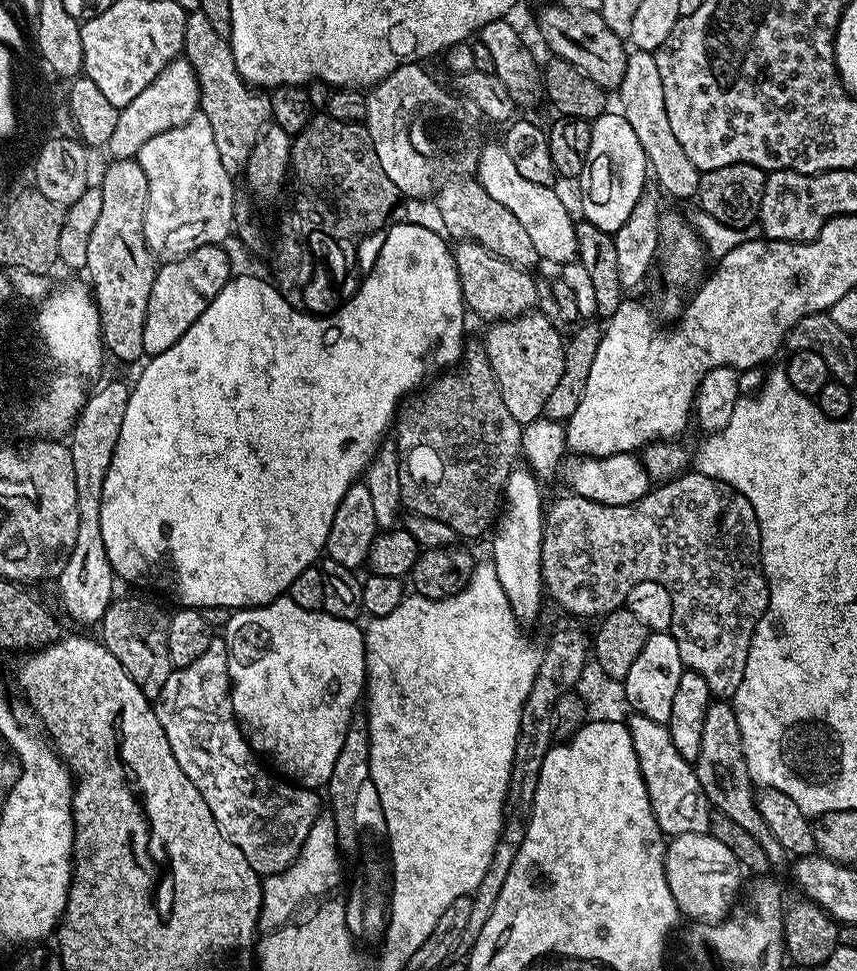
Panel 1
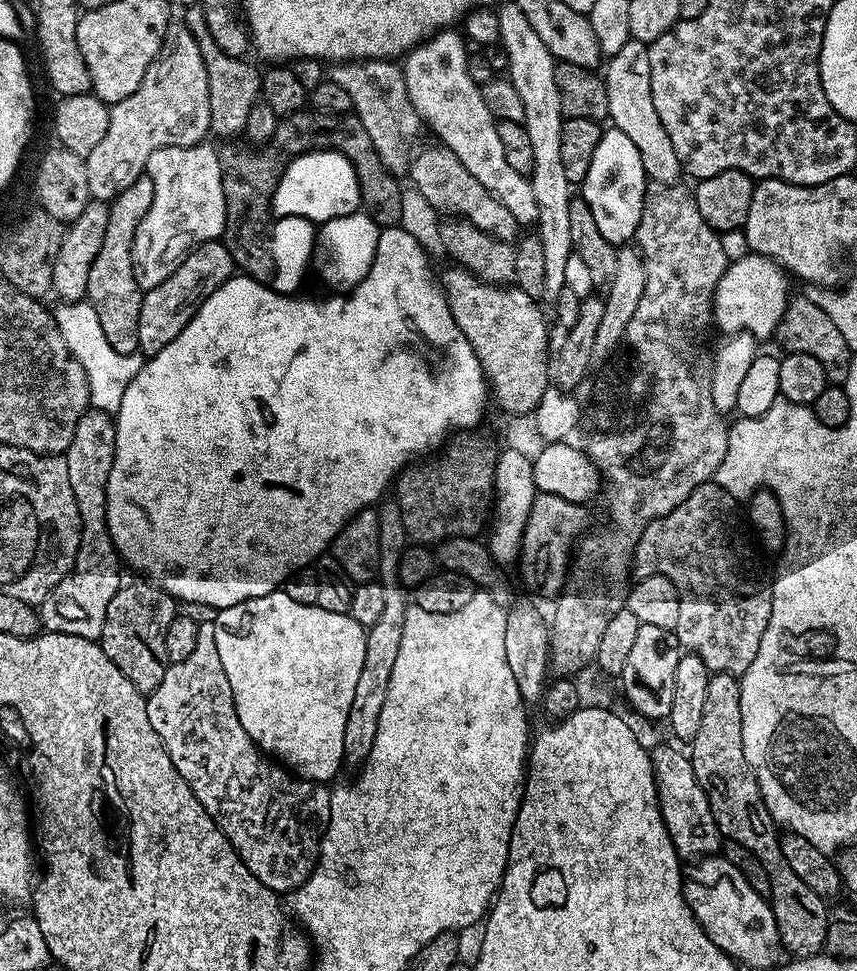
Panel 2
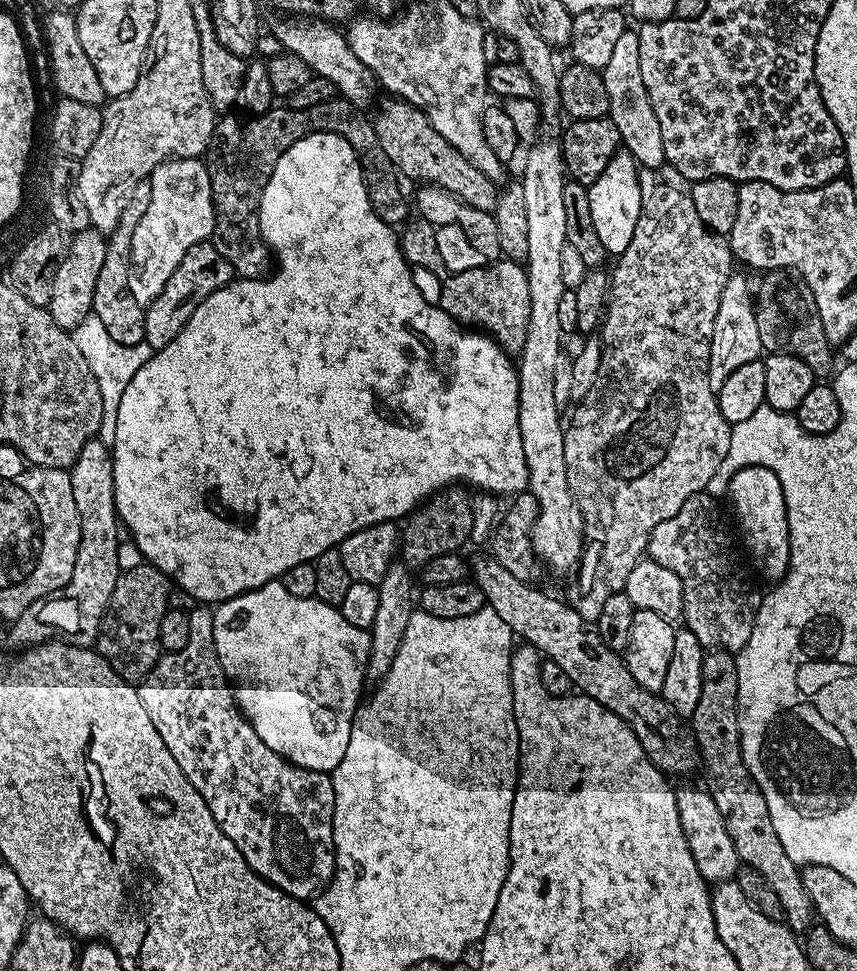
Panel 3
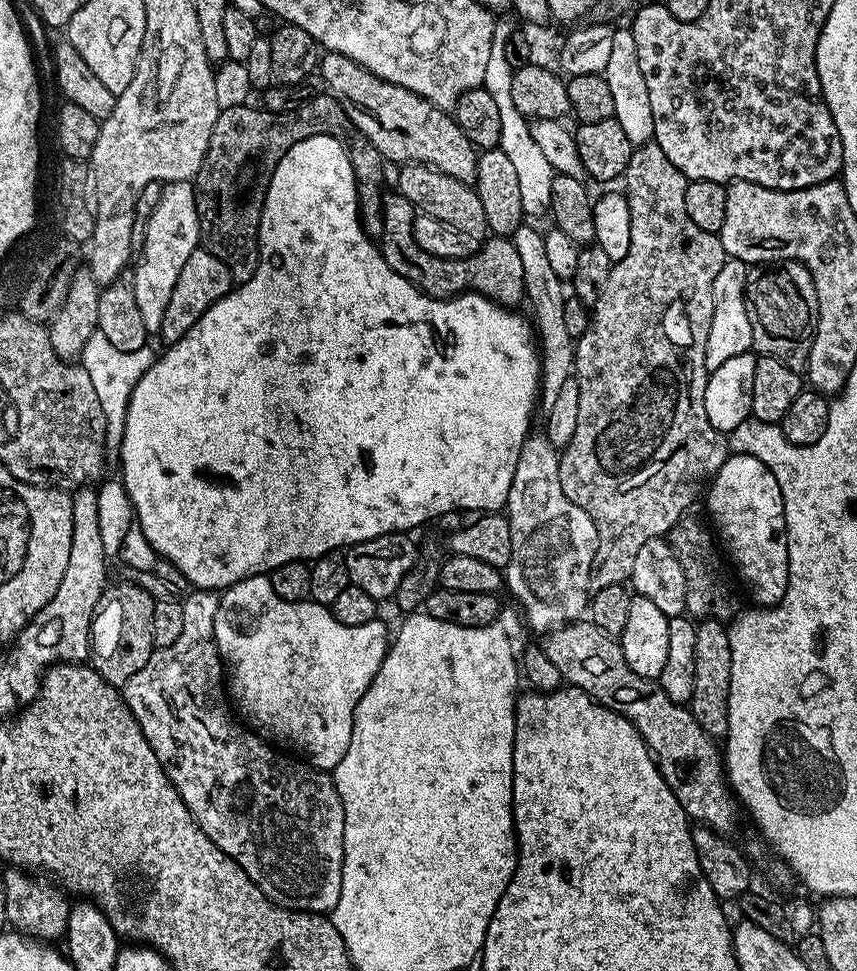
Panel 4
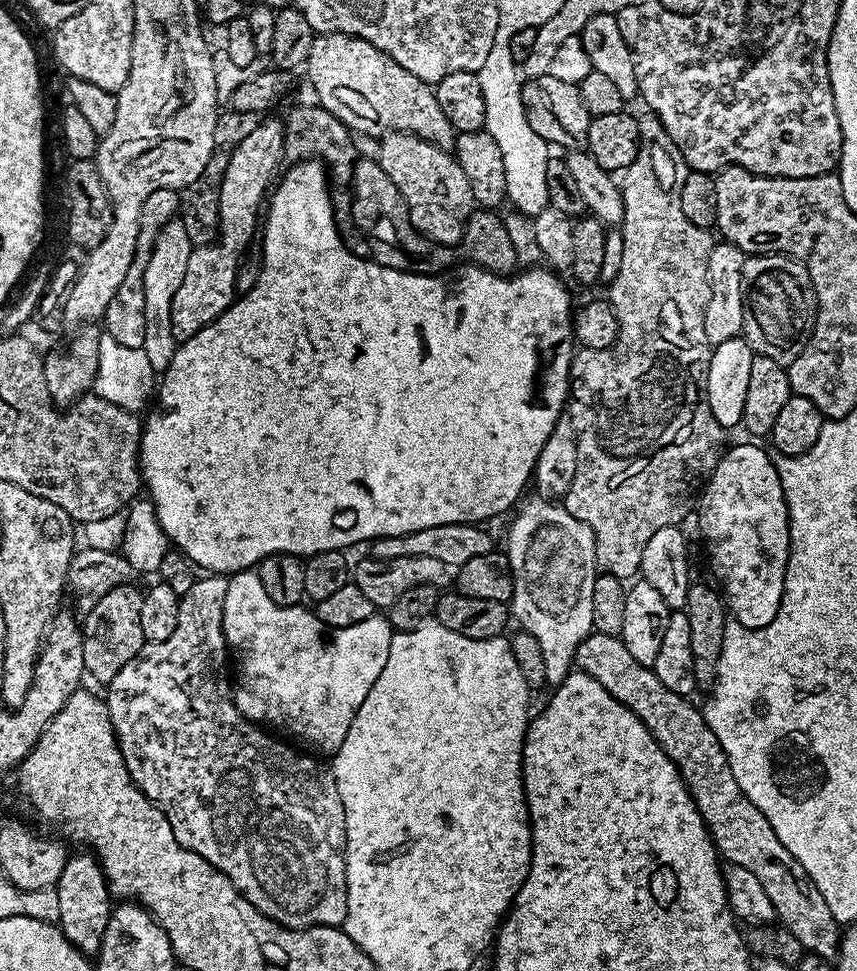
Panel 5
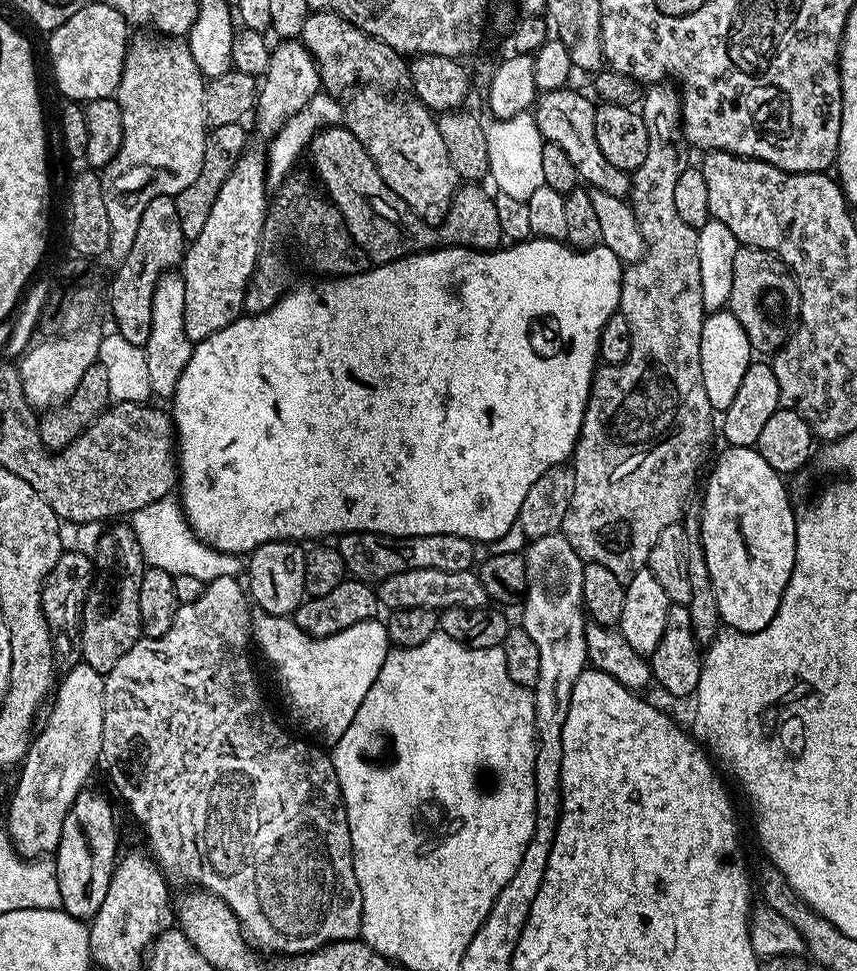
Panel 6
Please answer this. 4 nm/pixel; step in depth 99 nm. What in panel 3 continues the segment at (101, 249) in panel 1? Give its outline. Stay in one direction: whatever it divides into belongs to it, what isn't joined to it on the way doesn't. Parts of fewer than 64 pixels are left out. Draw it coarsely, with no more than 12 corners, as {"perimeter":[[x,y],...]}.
{"perimeter":[[150,179],[127,193],[107,239],[91,315],[123,347],[144,342],[145,305],[130,290],[130,246]]}

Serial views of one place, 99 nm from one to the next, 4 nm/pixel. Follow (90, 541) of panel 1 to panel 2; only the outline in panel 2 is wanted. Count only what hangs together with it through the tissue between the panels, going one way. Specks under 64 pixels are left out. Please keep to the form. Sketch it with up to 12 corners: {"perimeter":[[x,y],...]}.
{"perimeter":[[89,410],[67,452],[80,545],[38,606],[49,632],[99,641],[122,561],[106,494],[116,422]]}

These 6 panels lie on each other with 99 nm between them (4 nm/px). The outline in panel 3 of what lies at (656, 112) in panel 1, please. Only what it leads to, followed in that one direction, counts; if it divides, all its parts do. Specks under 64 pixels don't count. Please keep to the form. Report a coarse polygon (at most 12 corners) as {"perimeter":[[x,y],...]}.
{"perimeter":[[638,31],[618,38],[602,75],[608,116],[640,168],[665,163],[638,66]]}

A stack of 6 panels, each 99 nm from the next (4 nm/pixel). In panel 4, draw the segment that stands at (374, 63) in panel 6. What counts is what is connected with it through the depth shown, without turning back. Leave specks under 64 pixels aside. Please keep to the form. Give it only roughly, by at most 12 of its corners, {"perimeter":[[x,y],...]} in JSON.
{"perimeter":[[328,52],[327,95],[385,161],[464,184],[478,149],[445,109]]}

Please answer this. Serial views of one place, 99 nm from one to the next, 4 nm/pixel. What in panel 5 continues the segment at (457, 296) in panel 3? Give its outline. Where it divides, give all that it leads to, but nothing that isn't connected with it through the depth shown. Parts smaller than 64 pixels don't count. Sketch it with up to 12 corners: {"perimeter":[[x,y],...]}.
{"perimeter":[[379,159],[352,170],[354,224],[376,263],[443,273],[457,261],[512,274],[503,215],[473,211],[455,247],[411,225]]}

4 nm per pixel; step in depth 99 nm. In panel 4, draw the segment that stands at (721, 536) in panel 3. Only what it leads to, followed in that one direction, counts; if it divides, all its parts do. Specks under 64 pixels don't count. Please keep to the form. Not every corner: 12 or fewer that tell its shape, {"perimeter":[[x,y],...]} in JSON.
{"perimeter":[[709,525],[666,537],[686,574],[687,615],[731,621],[736,592]]}

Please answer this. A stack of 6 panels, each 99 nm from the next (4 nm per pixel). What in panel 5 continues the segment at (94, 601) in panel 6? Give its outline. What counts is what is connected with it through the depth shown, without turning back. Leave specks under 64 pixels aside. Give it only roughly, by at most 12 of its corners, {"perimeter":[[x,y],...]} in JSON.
{"perimeter":[[110,590],[82,620],[84,670],[106,686],[145,646],[142,592]]}

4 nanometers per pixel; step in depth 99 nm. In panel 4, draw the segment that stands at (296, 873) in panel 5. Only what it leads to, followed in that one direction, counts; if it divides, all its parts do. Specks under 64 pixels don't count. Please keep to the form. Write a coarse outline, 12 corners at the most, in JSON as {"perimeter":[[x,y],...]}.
{"perimeter":[[221,593],[122,686],[206,838],[276,904],[331,914],[344,807],[245,727]]}

